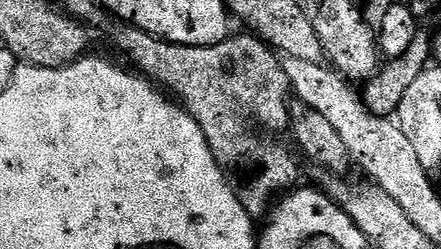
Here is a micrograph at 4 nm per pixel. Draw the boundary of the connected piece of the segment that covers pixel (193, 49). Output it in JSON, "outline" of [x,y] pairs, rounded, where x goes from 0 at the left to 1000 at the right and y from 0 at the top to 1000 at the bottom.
{"outline":[[[263,88],[256,100],[254,161],[263,173],[265,201],[281,209],[283,233],[311,273],[302,277],[320,309],[370,357],[383,390],[401,406],[408,398],[415,446],[444,478],[465,582],[481,606],[481,639],[499,675],[506,719],[535,767],[535,811],[549,827],[556,871],[605,871],[621,807],[664,767],[683,735],[680,675],[662,631],[664,598],[653,598],[639,566],[590,530],[596,514],[608,530],[655,526],[658,341],[642,237],[578,137],[526,137],[515,161],[476,185],[413,185],[388,177],[383,161],[358,161],[349,137],[304,108],[297,88]]]}

